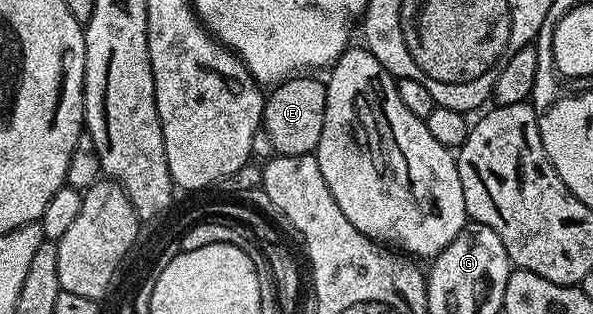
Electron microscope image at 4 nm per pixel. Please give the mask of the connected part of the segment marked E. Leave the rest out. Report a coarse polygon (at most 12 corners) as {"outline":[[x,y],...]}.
{"outline":[[296,76],[266,95],[276,155],[315,154],[327,84]]}

